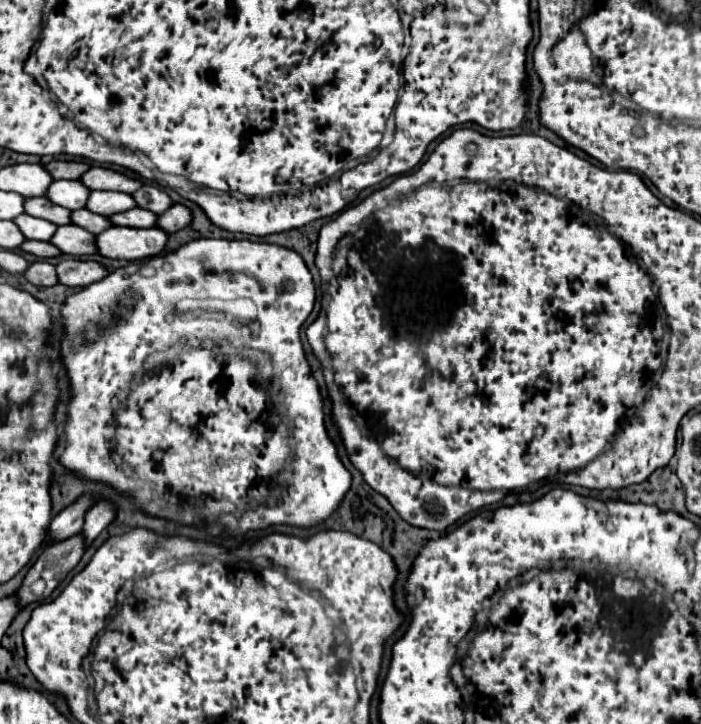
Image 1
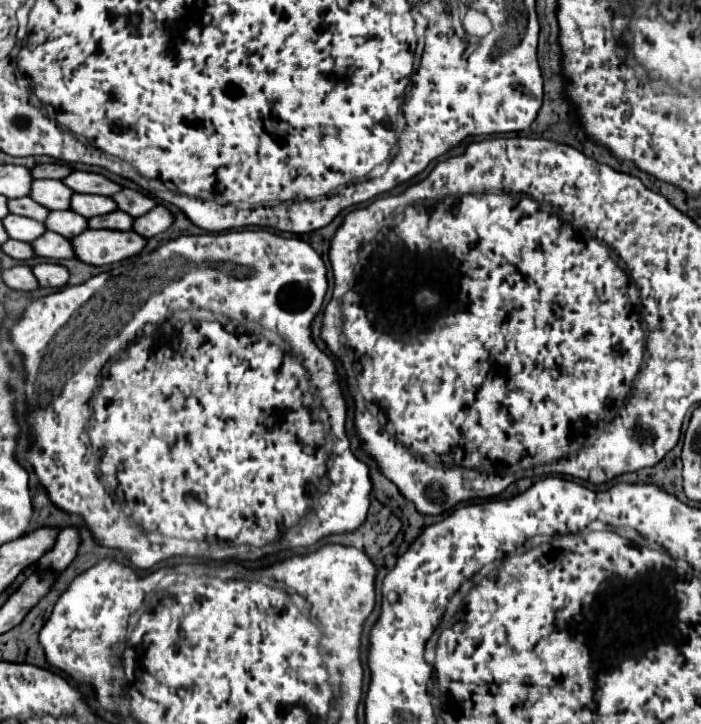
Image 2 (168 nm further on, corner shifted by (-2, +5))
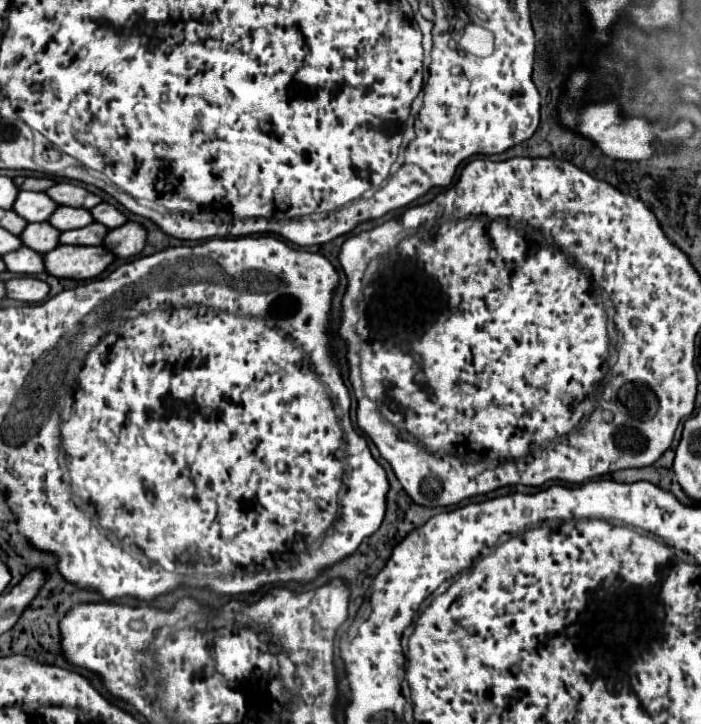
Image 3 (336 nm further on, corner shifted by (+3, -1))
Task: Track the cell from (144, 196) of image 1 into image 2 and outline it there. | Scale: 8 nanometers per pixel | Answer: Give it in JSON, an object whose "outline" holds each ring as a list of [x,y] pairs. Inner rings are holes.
{"outline":[[[123,189],[123,191],[115,193],[111,199],[117,203],[117,209],[119,211],[125,211],[131,217],[139,217],[139,215],[143,215],[149,209],[155,207],[155,201],[153,199],[145,197],[139,191],[133,191],[133,189]]]}

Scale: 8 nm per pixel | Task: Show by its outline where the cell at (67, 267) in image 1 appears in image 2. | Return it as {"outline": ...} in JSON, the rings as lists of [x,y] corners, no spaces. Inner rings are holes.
{"outline":[[[39,263],[33,267],[33,275],[39,287],[65,287],[69,279],[69,271],[57,263]]]}

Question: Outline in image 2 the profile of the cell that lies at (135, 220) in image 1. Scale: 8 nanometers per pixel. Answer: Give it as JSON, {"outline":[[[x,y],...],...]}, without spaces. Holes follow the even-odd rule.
{"outline":[[[107,213],[101,217],[89,219],[89,229],[117,229],[117,231],[129,231],[133,225],[133,217],[125,217],[125,213]]]}

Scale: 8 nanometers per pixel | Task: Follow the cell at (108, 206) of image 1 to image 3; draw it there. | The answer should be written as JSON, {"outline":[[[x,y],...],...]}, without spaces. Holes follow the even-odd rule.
{"outline":[[[60,205],[52,217],[48,219],[48,223],[52,223],[56,229],[60,231],[68,231],[68,229],[80,229],[80,227],[86,227],[90,225],[94,219],[92,219],[92,213],[88,209],[80,209],[80,207],[64,207]]]}

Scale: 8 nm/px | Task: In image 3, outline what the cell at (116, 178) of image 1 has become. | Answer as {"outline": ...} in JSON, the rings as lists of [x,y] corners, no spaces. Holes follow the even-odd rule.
{"outline":[[[62,181],[62,183],[56,183],[52,185],[48,191],[46,191],[58,205],[68,205],[68,207],[84,207],[84,209],[92,209],[96,207],[102,199],[94,193],[90,193],[88,189],[80,187],[80,185],[74,185],[70,181]]]}

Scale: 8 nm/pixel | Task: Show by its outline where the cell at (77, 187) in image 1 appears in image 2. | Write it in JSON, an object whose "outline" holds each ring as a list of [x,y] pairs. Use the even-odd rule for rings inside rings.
{"outline":[[[51,179],[33,181],[31,191],[29,191],[29,197],[35,203],[45,205],[49,211],[69,209],[69,197],[71,195],[73,195],[73,191],[69,187],[65,187],[61,181],[51,181]]]}

